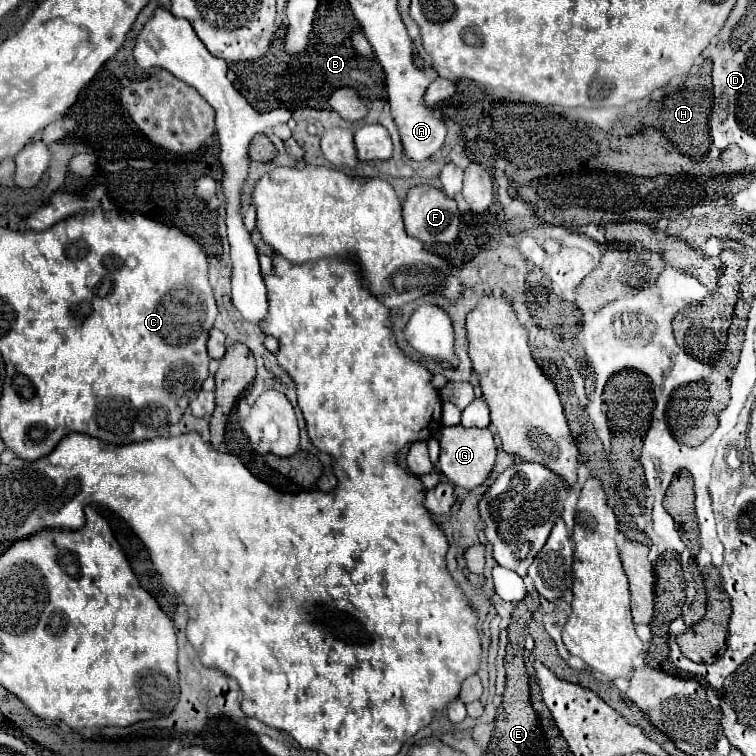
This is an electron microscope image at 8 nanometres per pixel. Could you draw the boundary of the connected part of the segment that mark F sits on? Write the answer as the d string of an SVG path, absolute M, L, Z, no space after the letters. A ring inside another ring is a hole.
M419 185L409 189L407 199L403 203L403 221L405 221L405 229L411 237L433 245L433 243L453 243L459 235L459 209L457 209L457 201L449 199L441 189L429 187L429 185Z

